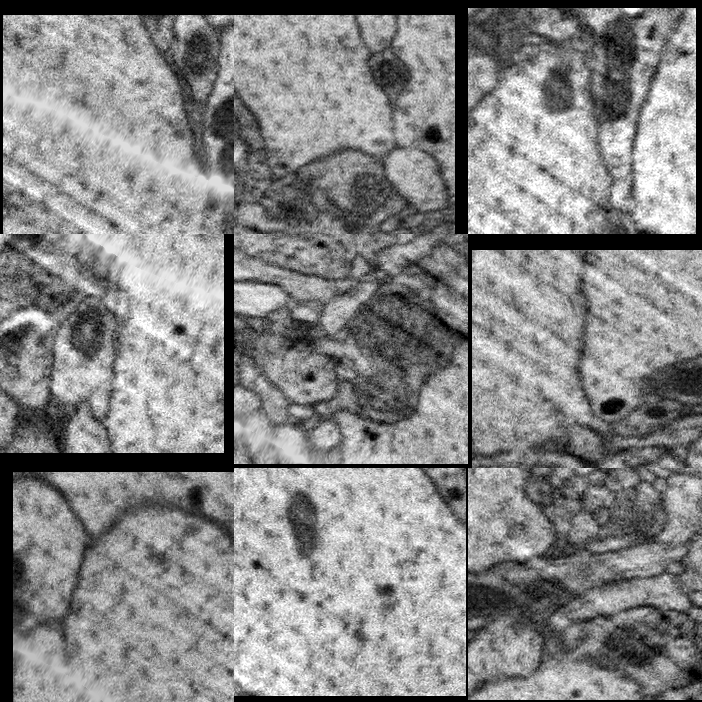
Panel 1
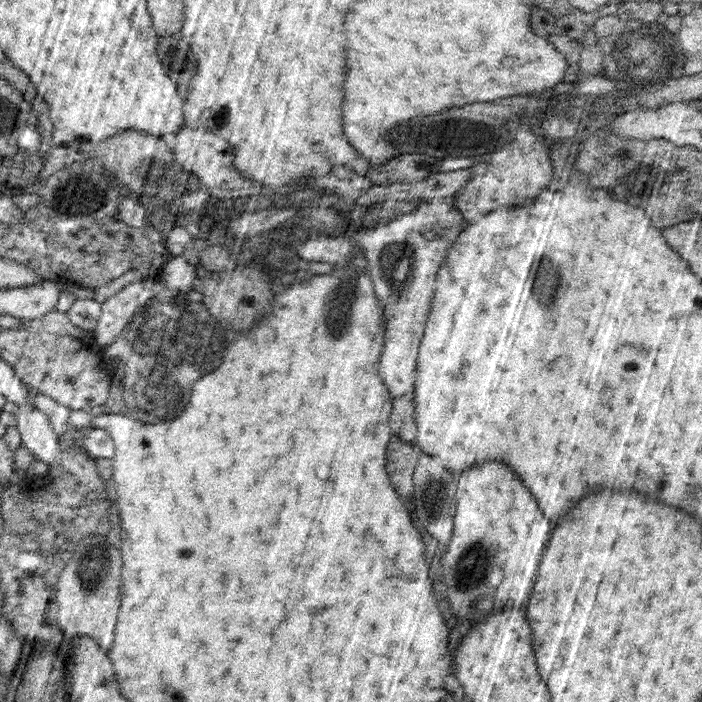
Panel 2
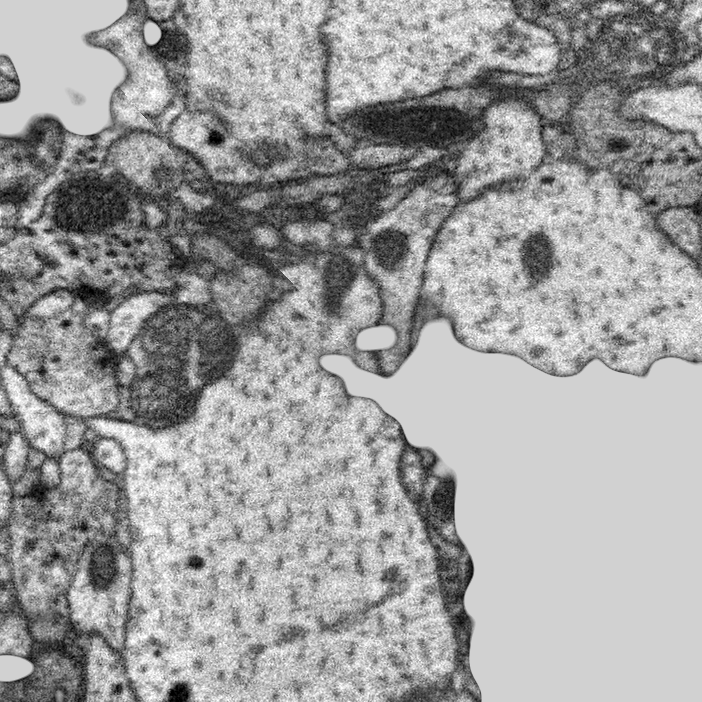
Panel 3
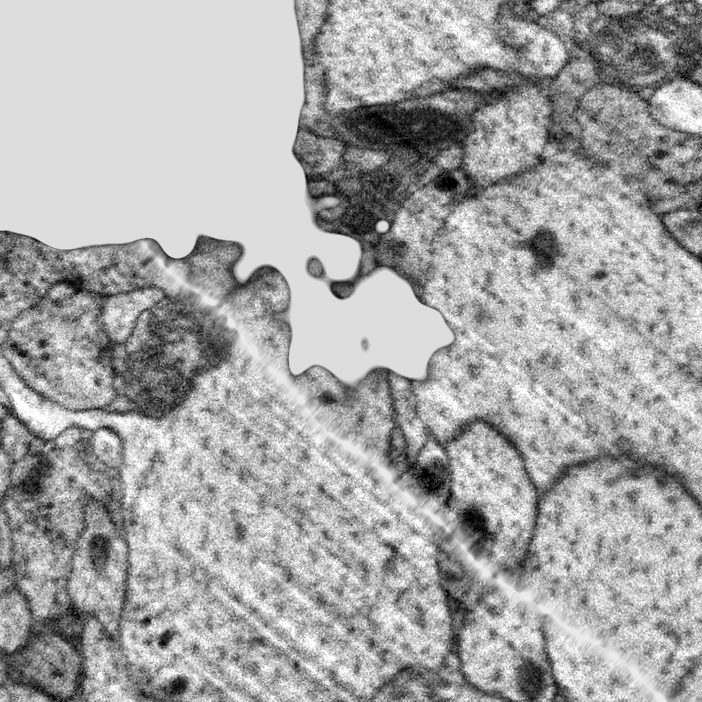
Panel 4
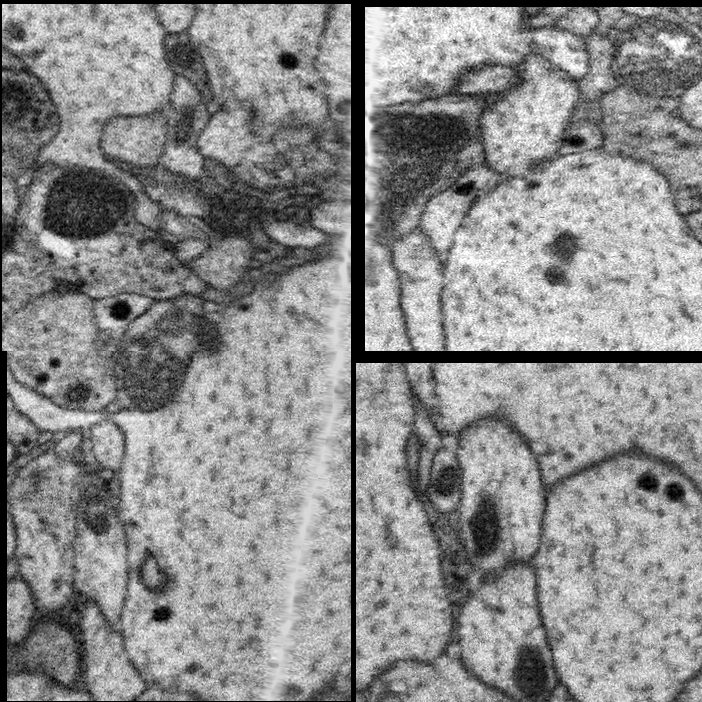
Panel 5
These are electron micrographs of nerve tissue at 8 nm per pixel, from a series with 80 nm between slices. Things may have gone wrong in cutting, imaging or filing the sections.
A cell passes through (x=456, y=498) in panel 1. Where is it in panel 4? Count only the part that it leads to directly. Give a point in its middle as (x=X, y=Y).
(x=688, y=227)

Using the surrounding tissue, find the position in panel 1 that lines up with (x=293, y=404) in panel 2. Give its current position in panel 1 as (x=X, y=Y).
(x=515, y=174)

